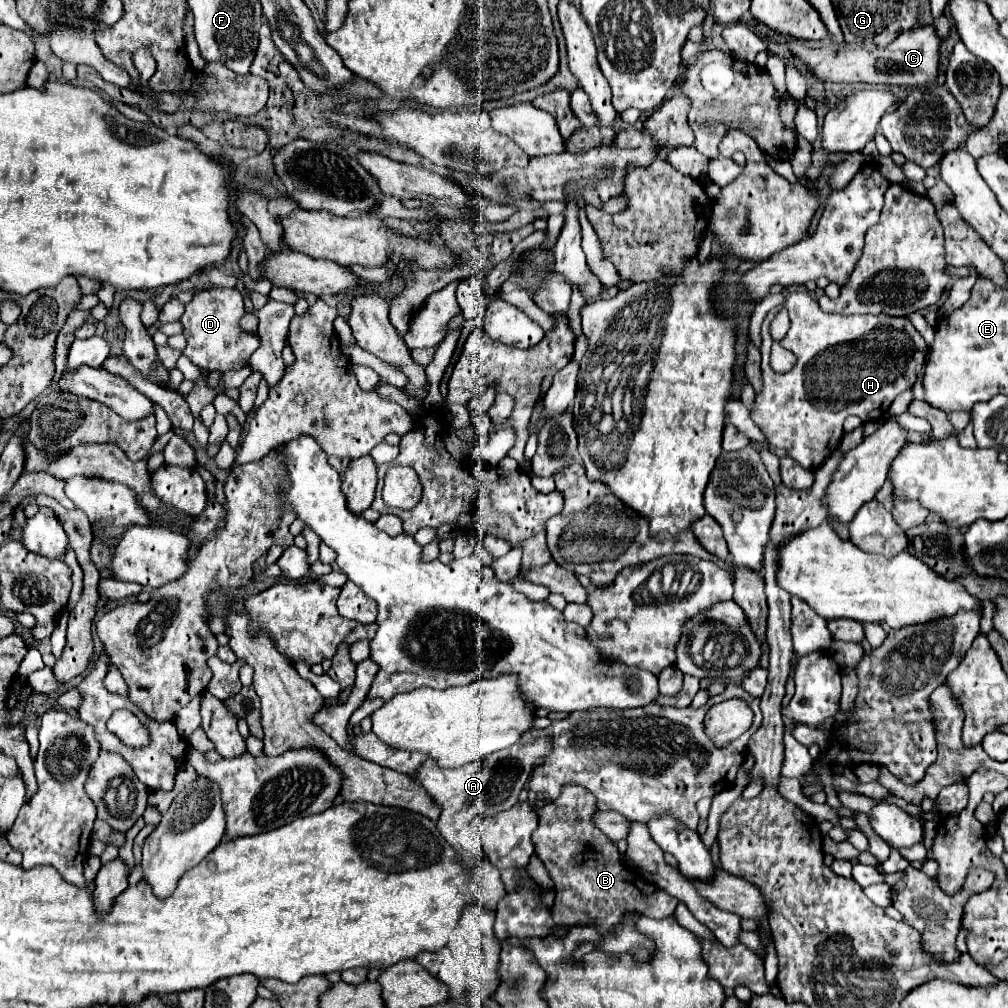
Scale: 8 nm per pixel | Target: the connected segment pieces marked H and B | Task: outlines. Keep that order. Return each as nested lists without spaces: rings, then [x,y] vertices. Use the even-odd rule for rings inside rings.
[[[790,292],[784,304],[772,308],[762,322],[764,388],[756,396],[752,418],[766,432],[774,448],[786,450],[802,468],[816,470],[838,448],[846,416],[856,414],[864,422],[882,418],[894,398],[914,386],[924,356],[926,342],[906,318],[892,318],[886,314],[826,314],[806,292]],[[780,308],[786,308],[790,314],[790,330],[780,344],[796,356],[794,368],[786,374],[778,374],[770,368],[770,348],[774,342],[770,336],[770,322]],[[866,336],[884,336],[886,346],[870,348],[870,338],[862,340]]]
[[[578,784],[564,786],[556,800],[536,808],[538,828],[532,832],[532,842],[536,846],[536,856],[542,860],[556,886],[556,902],[552,908],[554,920],[568,926],[592,924],[600,934],[596,944],[598,950],[612,956],[628,952],[636,960],[648,962],[654,952],[654,942],[640,934],[636,924],[630,920],[626,924],[624,916],[630,912],[634,918],[668,918],[672,916],[678,900],[660,892],[660,888],[654,888],[650,882],[644,884],[642,878],[638,878],[638,872],[624,866],[616,844],[608,840],[600,828],[596,828],[596,812],[596,798]]]

